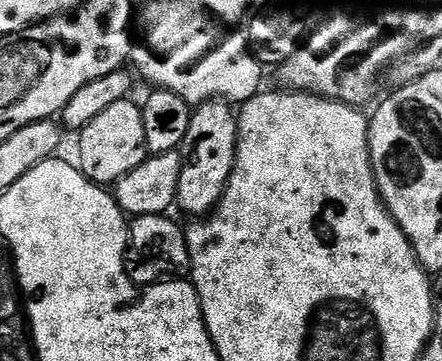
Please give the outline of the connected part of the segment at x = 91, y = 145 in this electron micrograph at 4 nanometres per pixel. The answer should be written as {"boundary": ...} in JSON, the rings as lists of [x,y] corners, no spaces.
{"boundary":[[[121,99],[116,101],[116,105],[104,109],[104,113],[100,113],[100,117],[92,121],[92,125],[85,127],[77,139],[77,166],[93,183],[99,185],[117,185],[148,158],[142,108],[130,99]]]}

